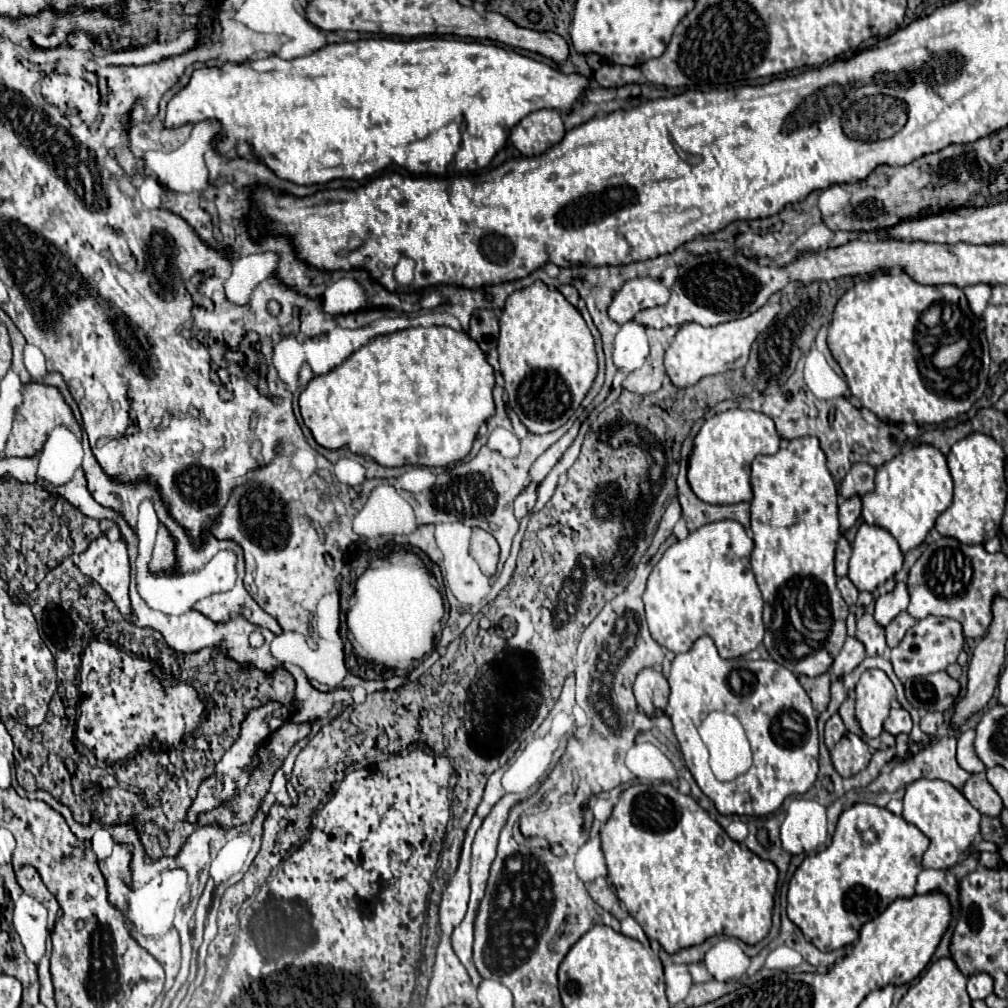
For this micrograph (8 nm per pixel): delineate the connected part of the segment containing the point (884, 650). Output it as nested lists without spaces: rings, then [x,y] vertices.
[[[864,614],[858,620],[854,638],[858,638],[864,644],[866,656],[884,656],[884,654],[888,654],[888,646],[886,646],[886,640],[884,640],[884,628],[880,628],[874,622],[872,614]]]

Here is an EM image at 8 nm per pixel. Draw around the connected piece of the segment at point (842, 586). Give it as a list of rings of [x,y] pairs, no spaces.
[[[840,578],[840,580],[838,580],[838,590],[840,590],[840,594],[842,594],[842,598],[846,600],[848,606],[856,604],[856,600],[858,600],[858,590],[856,590],[856,586],[850,582],[850,578]]]

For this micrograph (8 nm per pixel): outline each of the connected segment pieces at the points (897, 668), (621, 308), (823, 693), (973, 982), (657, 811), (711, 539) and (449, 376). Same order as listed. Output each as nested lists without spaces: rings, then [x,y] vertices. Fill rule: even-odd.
[[[924,618],[916,622],[904,636],[904,640],[898,644],[898,648],[892,650],[890,662],[894,666],[894,672],[900,680],[904,678],[914,678],[914,676],[924,676],[932,672],[946,670],[950,664],[956,662],[960,650],[964,648],[964,634],[962,626],[956,620],[950,618]]]
[[[634,278],[624,282],[624,286],[614,294],[612,304],[608,306],[608,316],[624,324],[632,320],[642,308],[654,308],[666,304],[670,298],[670,290],[654,278]]]
[[[824,672],[824,674],[814,676],[814,678],[800,674],[798,680],[804,686],[804,690],[808,692],[808,696],[812,698],[814,710],[824,712],[828,706],[828,700],[830,700],[830,674]]]
[[[984,972],[974,974],[968,978],[968,996],[972,1000],[984,1000],[992,994],[992,978]]]
[[[634,784],[626,788],[608,822],[602,826],[600,838],[608,864],[608,878],[618,898],[642,930],[646,930],[646,936],[658,940],[668,954],[692,944],[702,944],[714,934],[736,936],[746,944],[756,944],[768,934],[778,882],[776,866],[734,842],[692,796],[682,794],[672,784]]]
[[[736,520],[710,522],[672,544],[654,566],[644,590],[652,638],[680,654],[690,650],[696,638],[708,634],[722,658],[744,656],[762,644],[764,602],[750,566],[750,552],[752,538]]]
[[[418,326],[418,328],[378,336],[374,340],[370,340],[368,344],[364,344],[360,350],[356,350],[352,356],[348,356],[340,366],[336,366],[328,374],[312,378],[300,394],[300,414],[302,414],[302,420],[304,420],[306,428],[312,432],[314,440],[320,446],[328,448],[328,450],[340,450],[340,448],[346,446],[346,448],[350,448],[350,452],[360,454],[360,456],[368,456],[368,458],[372,458],[374,462],[378,462],[382,466],[406,466],[406,464],[448,466],[452,462],[462,460],[472,450],[472,442],[476,438],[478,428],[494,414],[492,388],[494,388],[494,370],[488,364],[486,354],[480,350],[480,346],[468,334],[456,332],[450,326],[430,326],[430,328]]]

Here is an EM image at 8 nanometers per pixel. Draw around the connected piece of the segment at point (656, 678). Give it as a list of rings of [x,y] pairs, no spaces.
[[[660,668],[640,670],[634,682],[634,696],[644,714],[656,716],[664,710],[670,696],[670,686]]]

